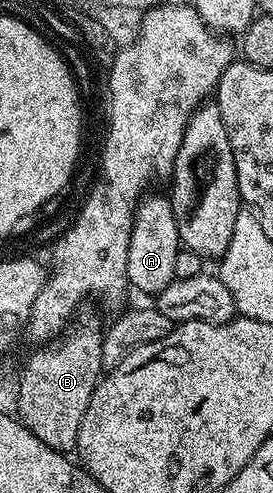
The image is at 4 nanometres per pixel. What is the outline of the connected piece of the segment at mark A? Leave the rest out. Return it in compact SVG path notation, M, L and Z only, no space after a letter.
M161 194L142 197L133 211L133 231L127 248L128 285L141 294L161 294L175 278L175 256L182 248L172 201Z

